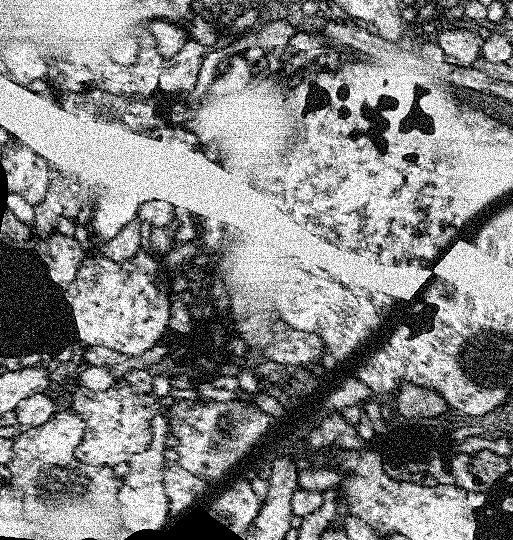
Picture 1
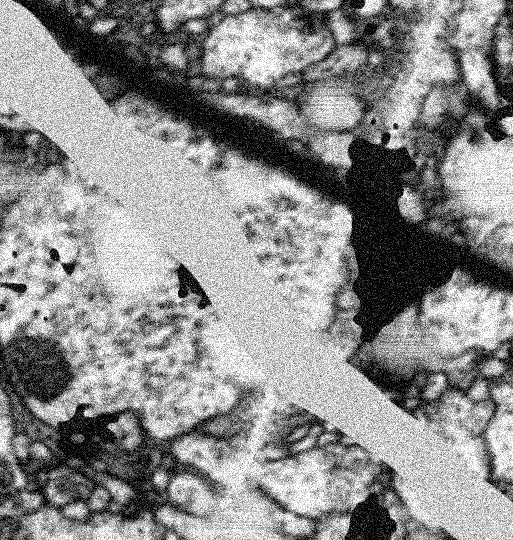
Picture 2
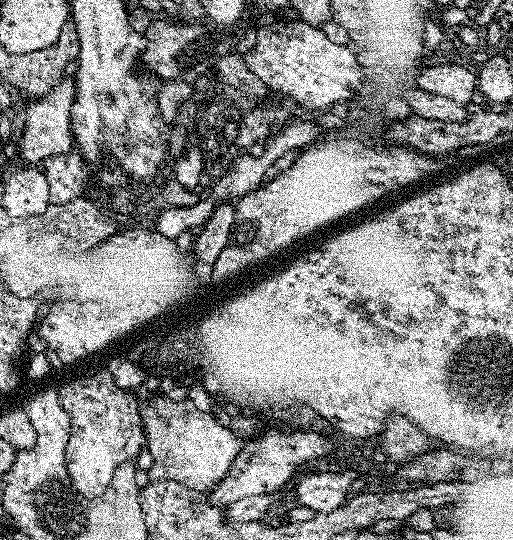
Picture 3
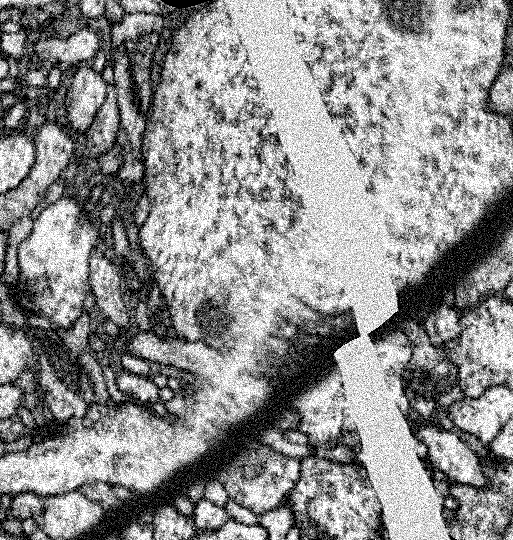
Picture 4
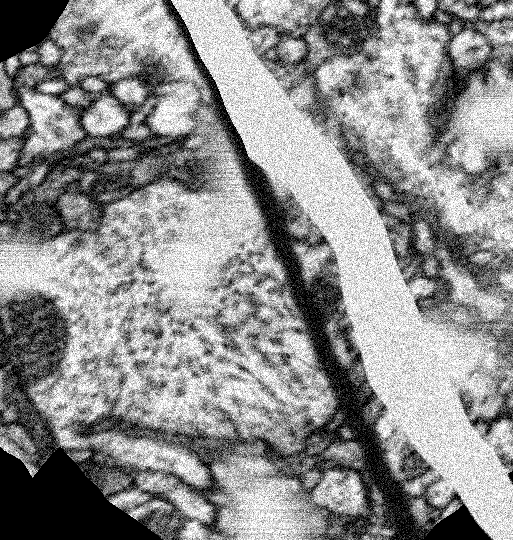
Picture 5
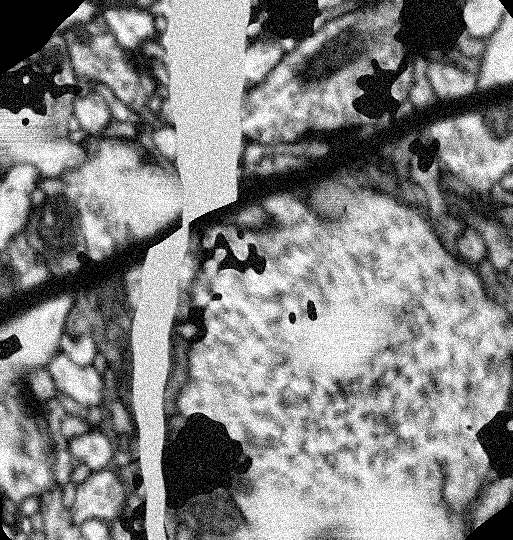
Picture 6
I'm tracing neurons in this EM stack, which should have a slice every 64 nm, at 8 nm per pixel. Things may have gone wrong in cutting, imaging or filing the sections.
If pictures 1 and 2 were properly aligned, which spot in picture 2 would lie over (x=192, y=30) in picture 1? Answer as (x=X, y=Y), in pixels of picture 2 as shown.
(x=424, y=106)

